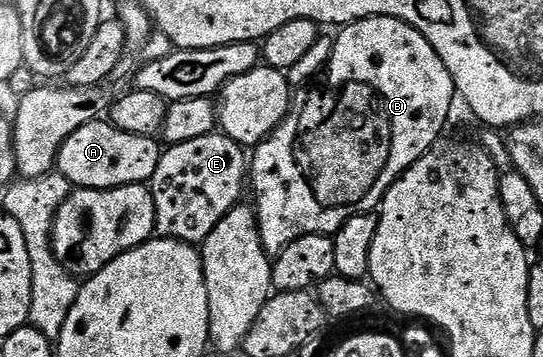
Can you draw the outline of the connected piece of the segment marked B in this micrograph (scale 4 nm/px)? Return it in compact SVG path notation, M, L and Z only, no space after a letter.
M371 16L365 20L355 20L353 24L345 24L339 32L340 37L337 35L332 45L330 62L320 73L318 82L313 83L307 90L295 93L292 109L288 112L287 118L261 144L256 145L250 156L250 192L256 195L256 221L260 227L262 246L272 258L279 256L282 249L290 246L290 242L298 238L332 236L350 218L379 209L380 202L390 190L392 183L410 166L414 166L414 162L418 162L418 158L422 158L422 154L429 152L445 135L444 127L447 126L448 115L452 112L452 100L457 99L450 70L446 70L434 46L430 46L430 42L426 42L426 38L418 30L414 30L414 26L393 16Z

